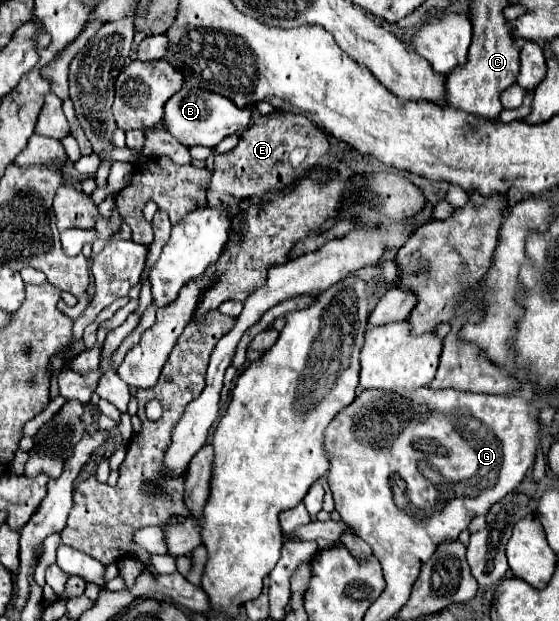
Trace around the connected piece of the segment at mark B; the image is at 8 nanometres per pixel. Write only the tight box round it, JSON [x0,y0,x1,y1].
[163,86,251,148]

